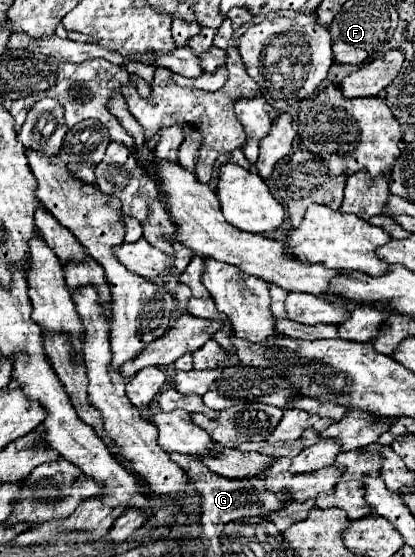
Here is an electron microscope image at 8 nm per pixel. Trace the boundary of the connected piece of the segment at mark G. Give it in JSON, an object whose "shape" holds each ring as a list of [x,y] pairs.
{"shape":[[[170,454],[170,458],[186,472],[186,476],[190,478],[190,482],[198,488],[200,496],[202,496],[202,518],[200,524],[204,528],[204,532],[208,534],[208,538],[218,538],[220,530],[224,524],[234,522],[234,520],[248,520],[248,518],[264,518],[270,512],[282,510],[290,500],[286,498],[278,498],[274,492],[266,490],[264,484],[260,484],[258,480],[246,482],[246,480],[230,480],[230,478],[222,478],[216,474],[210,474],[210,470],[204,468],[204,464],[200,462],[200,458],[190,456],[190,454]]]}

